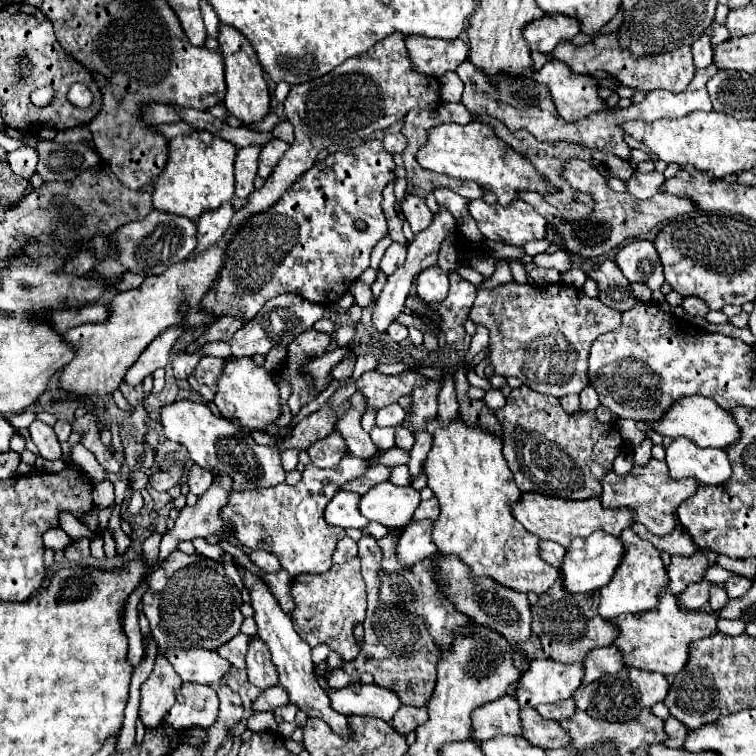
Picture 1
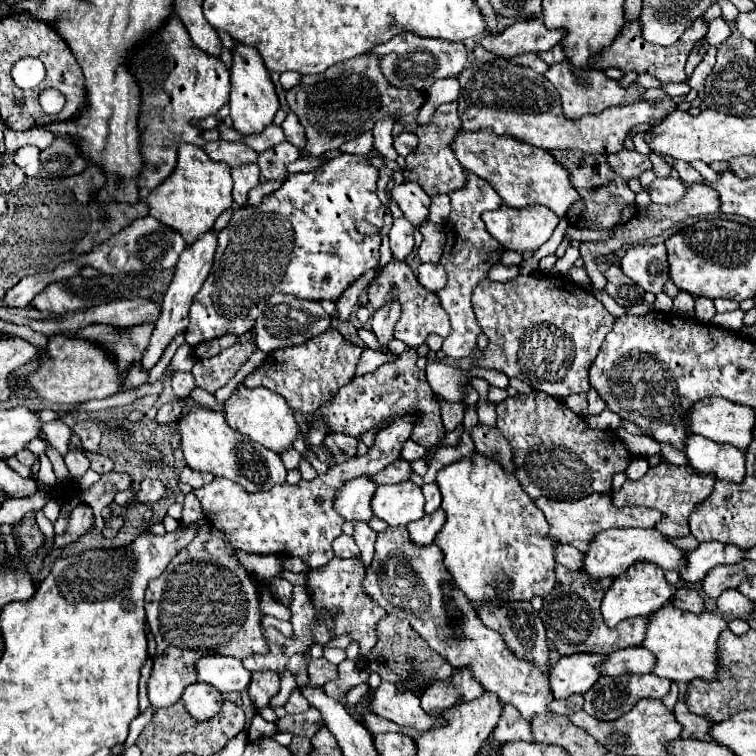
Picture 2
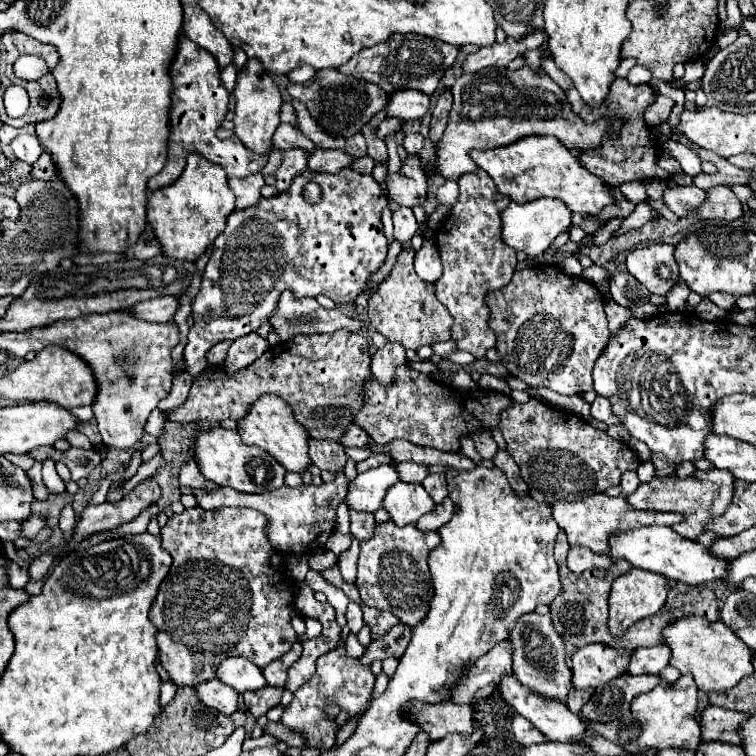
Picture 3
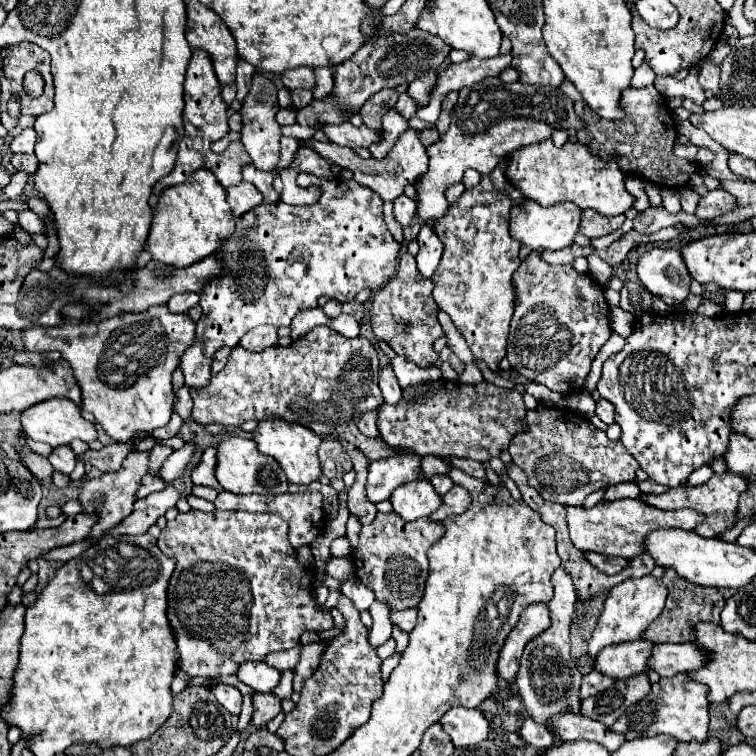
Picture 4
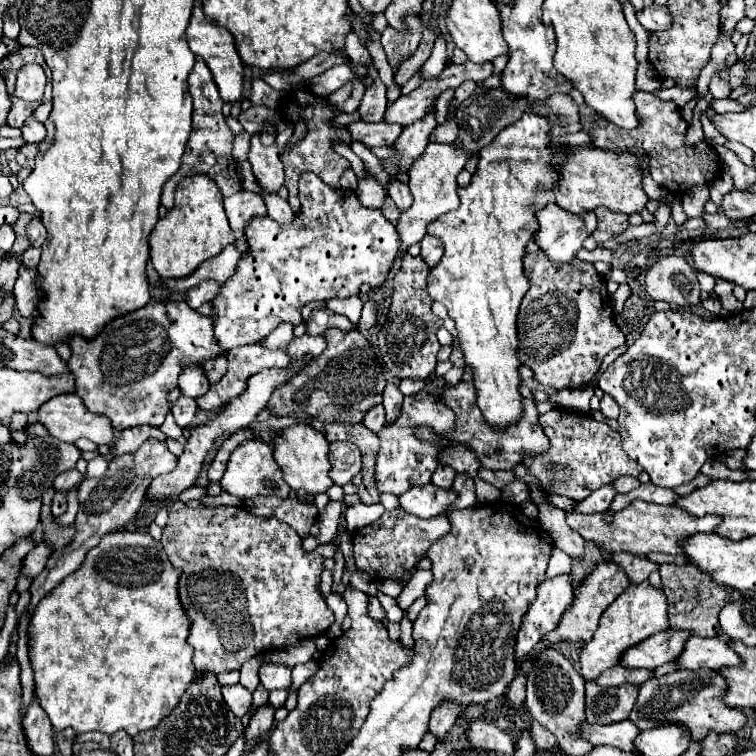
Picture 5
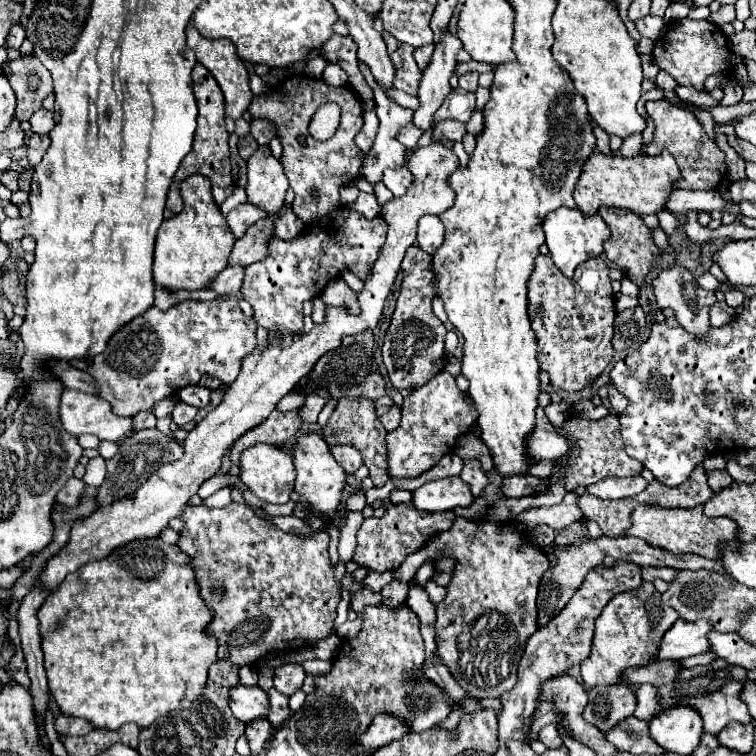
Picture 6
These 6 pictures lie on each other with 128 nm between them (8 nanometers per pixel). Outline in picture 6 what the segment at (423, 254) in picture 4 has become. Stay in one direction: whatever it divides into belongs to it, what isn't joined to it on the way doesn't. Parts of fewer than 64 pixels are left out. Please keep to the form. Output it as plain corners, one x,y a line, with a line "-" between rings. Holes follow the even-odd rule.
422,216
418,220
418,246
434,256
434,252
440,248
444,238
444,224
438,220
438,216

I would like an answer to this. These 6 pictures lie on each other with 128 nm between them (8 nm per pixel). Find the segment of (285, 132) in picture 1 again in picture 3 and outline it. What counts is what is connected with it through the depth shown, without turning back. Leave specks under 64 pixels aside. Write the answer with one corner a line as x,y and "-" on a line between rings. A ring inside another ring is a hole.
292,100
292,106
298,114
298,130
302,130
316,146
320,148
346,148
346,138
342,136
332,136
326,128
320,128
316,120
312,120
308,108
300,104
300,100

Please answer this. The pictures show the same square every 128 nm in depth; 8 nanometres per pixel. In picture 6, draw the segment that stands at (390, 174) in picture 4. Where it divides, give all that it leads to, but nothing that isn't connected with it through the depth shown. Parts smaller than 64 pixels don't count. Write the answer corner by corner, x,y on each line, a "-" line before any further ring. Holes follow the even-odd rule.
450,30
444,32
444,40
434,44
434,54
430,64
422,70
422,82
418,90
420,108
414,112
414,124
428,130
432,124
432,114
440,108
444,98
452,92
450,76
456,68
456,54
462,48
460,38
-
360,192
360,196
356,198
356,202
350,204
348,208
360,212
366,220
376,218
378,212
380,212
380,204
376,202
376,196
374,196
374,194
364,194
364,192

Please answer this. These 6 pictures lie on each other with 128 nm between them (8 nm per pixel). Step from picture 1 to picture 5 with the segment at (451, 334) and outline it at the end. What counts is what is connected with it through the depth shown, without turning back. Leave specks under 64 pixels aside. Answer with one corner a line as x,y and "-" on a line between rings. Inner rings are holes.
528,108
516,124
504,128
492,144
480,150
480,162
472,174
468,186
458,186
460,208
436,218
428,224
428,232
444,242
444,256
438,260
428,274
428,294
432,300
442,302
448,308
450,318
456,322
458,340
462,346
464,362
472,372
472,382
476,388
476,400
484,414
484,420
492,430
504,430
516,424
524,412
520,394
520,358
516,358
518,332
516,316
520,310
520,300
528,290
528,272
524,272
526,244
534,240
536,234
536,212
552,202
552,184
556,184
556,172
552,172
552,160
566,160
568,150
556,152
550,138
550,122

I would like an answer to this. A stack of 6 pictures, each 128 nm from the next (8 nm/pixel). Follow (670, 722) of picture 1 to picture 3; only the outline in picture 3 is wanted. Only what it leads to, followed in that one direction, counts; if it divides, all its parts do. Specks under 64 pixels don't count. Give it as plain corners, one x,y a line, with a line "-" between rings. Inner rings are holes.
710,706
702,710
702,738
706,740
718,740
718,742
732,742
740,744
740,724
742,720
750,718
742,712
724,710
718,706

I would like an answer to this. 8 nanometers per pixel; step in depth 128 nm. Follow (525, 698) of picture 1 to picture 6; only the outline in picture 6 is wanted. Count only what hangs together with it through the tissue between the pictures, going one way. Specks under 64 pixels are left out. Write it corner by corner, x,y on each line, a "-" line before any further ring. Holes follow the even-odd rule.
676,620
674,626
664,634
658,660
670,658
670,660
684,660
694,654
702,654
710,648
708,632
712,630
712,624
708,620
696,620
696,622
686,622
686,620

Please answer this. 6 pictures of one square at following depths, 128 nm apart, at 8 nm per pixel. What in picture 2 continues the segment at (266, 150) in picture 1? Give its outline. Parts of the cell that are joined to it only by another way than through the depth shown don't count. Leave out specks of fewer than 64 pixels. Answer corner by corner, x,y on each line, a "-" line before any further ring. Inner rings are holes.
288,142
278,144
276,148
270,148
268,152
262,152
258,158
258,166
260,166
260,174
266,180
276,180
276,182
284,182
288,172
286,166
294,160
300,158
300,150

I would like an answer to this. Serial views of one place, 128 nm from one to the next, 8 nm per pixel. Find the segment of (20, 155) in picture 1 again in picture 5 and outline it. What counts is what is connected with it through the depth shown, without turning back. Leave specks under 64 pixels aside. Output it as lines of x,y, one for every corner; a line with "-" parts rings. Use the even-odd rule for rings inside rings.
30,116
24,126
22,126
22,138
32,144
32,142
42,142
44,140
44,134
46,134
46,128
42,122
38,122
34,116

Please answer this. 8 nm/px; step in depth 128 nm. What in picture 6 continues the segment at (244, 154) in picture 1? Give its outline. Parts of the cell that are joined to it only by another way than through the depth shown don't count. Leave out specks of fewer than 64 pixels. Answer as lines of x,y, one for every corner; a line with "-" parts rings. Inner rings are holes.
246,202
246,204
240,204
238,208
234,208
234,210
226,216
226,220
228,220
228,226
230,226
234,238
240,238
240,236
244,236
244,232
246,232
254,222
258,222
258,220
264,218
264,216
266,216
264,210
260,210
260,208
256,208
256,206
252,206
252,204

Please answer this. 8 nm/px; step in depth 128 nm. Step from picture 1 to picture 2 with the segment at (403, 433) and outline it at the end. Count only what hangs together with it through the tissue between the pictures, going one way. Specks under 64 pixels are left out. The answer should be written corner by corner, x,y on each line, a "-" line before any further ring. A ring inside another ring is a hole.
406,440
404,442
404,448
402,448
402,458
408,460
408,462
414,462
414,460
420,460
426,456
428,450
420,448
418,444
412,444
412,440

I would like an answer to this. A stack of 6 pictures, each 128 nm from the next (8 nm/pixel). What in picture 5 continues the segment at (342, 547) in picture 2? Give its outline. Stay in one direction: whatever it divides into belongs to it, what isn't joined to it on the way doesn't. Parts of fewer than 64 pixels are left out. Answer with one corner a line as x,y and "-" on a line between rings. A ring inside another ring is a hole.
204,506
170,512
162,546
170,562
182,570
180,602
192,622
188,644
194,648
194,666
200,672
238,670
246,660
270,650
300,644
304,638
320,636
334,622
320,590
324,560
332,558
332,544
318,544
312,552
302,550
302,536
276,518
260,518
238,506

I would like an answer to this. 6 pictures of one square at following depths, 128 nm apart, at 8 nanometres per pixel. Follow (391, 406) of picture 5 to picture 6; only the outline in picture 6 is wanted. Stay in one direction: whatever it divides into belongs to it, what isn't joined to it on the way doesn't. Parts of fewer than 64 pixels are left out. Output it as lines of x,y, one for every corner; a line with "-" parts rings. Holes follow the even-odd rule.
394,404
394,406
390,408
390,412
386,412
380,420
382,420
382,424
384,424
384,428
386,428
388,432
396,430
396,428
398,428
398,422
400,422
400,408

